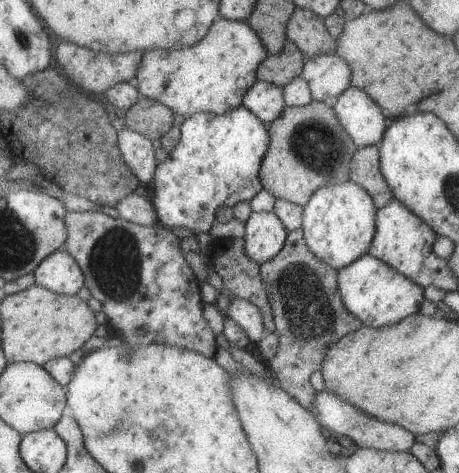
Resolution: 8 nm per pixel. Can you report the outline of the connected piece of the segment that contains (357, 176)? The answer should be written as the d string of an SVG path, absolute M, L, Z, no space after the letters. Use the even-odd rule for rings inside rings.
M378 146L359 147L350 163L350 180L368 191L377 210L395 198L382 174L379 158Z

